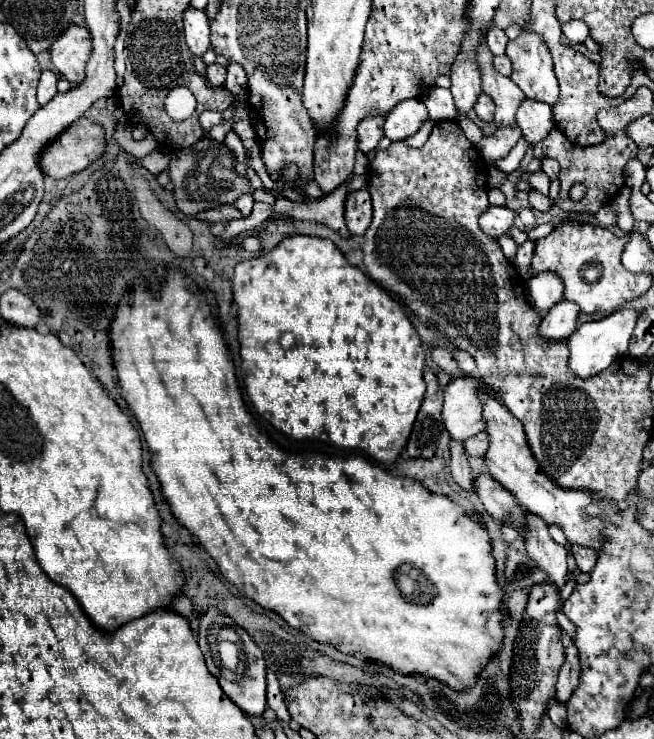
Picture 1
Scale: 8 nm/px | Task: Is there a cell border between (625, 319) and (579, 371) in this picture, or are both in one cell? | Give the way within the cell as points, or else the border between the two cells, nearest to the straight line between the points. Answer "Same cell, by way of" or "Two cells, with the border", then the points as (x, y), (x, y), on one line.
Same cell, by way of (598, 345)

